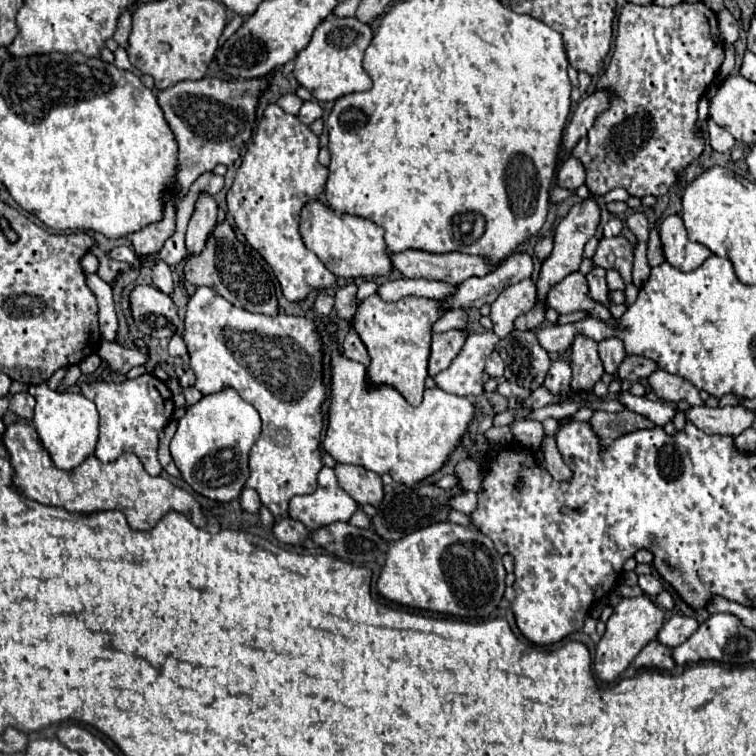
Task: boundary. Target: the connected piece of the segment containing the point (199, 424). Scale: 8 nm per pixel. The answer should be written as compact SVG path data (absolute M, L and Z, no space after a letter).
M221 389L211 395L203 395L195 405L191 405L179 419L177 433L171 439L171 457L179 467L183 479L203 497L215 501L233 501L239 497L245 481L249 477L249 451L261 437L261 419L253 405L243 401L235 389Z

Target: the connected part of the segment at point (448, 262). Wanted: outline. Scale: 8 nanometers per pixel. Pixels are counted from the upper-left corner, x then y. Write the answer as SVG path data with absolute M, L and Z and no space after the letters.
M403 251L391 253L391 261L395 269L399 269L405 277L423 277L433 281L445 281L449 285L459 285L473 275L489 273L493 269L481 257L463 255L457 251L445 255L433 255L427 251Z

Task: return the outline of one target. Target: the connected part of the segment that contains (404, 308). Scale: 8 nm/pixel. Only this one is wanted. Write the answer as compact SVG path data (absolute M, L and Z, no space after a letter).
M379 295L367 297L357 313L355 313L355 331L359 333L363 345L367 347L369 353L369 367L367 367L367 381L369 385L381 387L389 385L397 389L409 405L419 405L423 399L423 383L427 379L427 363L429 363L429 343L431 343L431 325L441 317L443 313L439 311L439 303L433 299L421 299L421 297L403 297L395 303L383 301Z

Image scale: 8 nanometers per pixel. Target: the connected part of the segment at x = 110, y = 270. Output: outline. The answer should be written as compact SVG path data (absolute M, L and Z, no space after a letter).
M91 247L89 251L93 251L93 253L97 255L97 259L99 259L99 269L97 269L97 275L99 275L105 283L109 283L109 285L113 285L113 279L115 279L115 275L117 275L117 271L119 271L119 269L132 269L131 264L121 261L113 261L113 259L105 257L105 255L99 251L99 247Z

